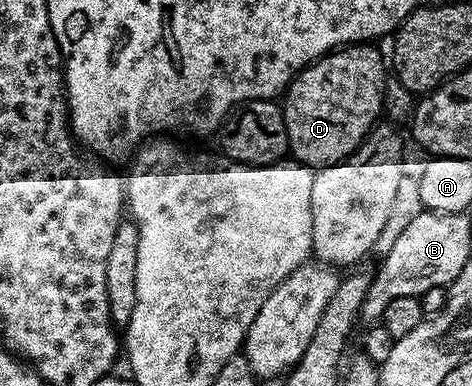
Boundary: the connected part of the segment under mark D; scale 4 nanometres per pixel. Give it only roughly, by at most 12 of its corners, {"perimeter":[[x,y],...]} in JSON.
{"perimeter":[[337,48],[282,98],[288,149],[345,161],[377,125],[386,62]]}

